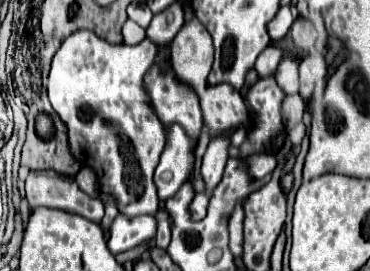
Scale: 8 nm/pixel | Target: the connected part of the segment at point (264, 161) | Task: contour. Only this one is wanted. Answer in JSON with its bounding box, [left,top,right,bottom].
[248,153,276,179]

